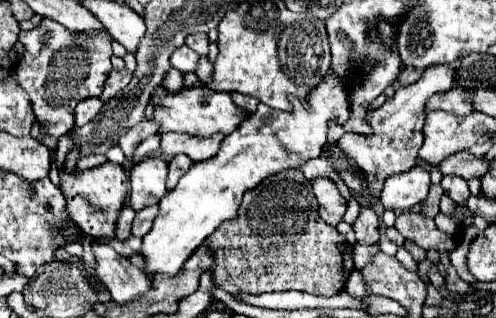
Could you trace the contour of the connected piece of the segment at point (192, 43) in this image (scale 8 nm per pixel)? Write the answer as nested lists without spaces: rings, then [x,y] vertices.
[[[190,34],[186,38],[186,46],[196,50],[200,56],[208,54],[208,36],[206,34]]]

